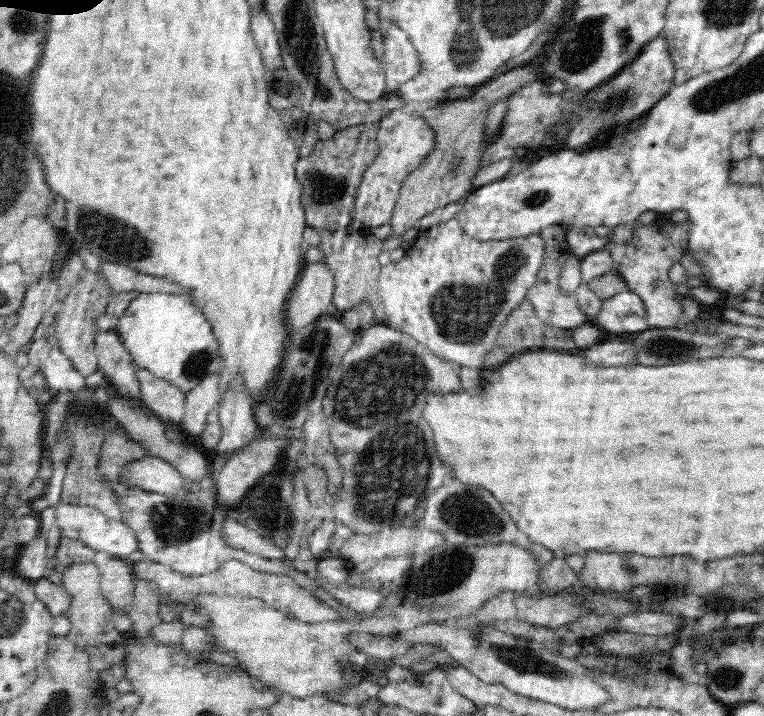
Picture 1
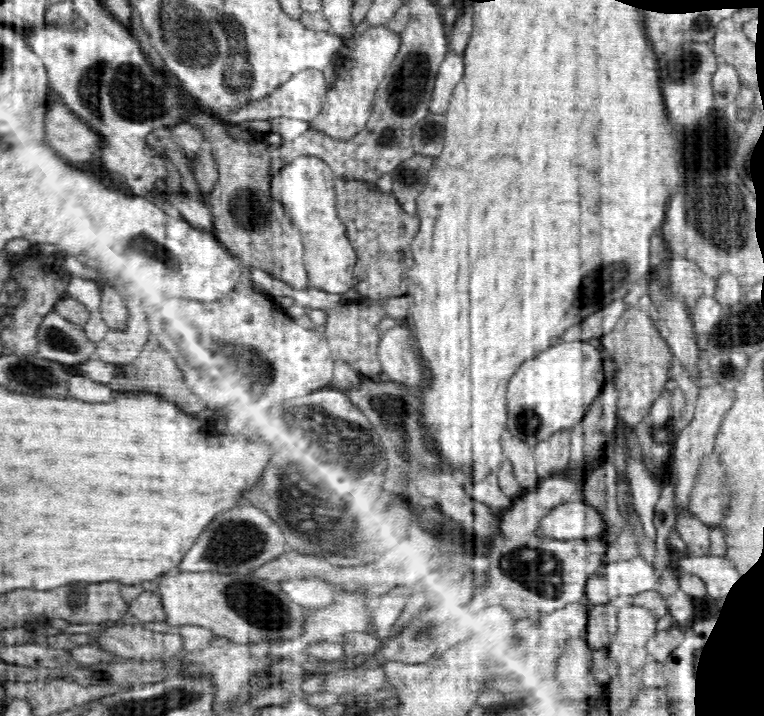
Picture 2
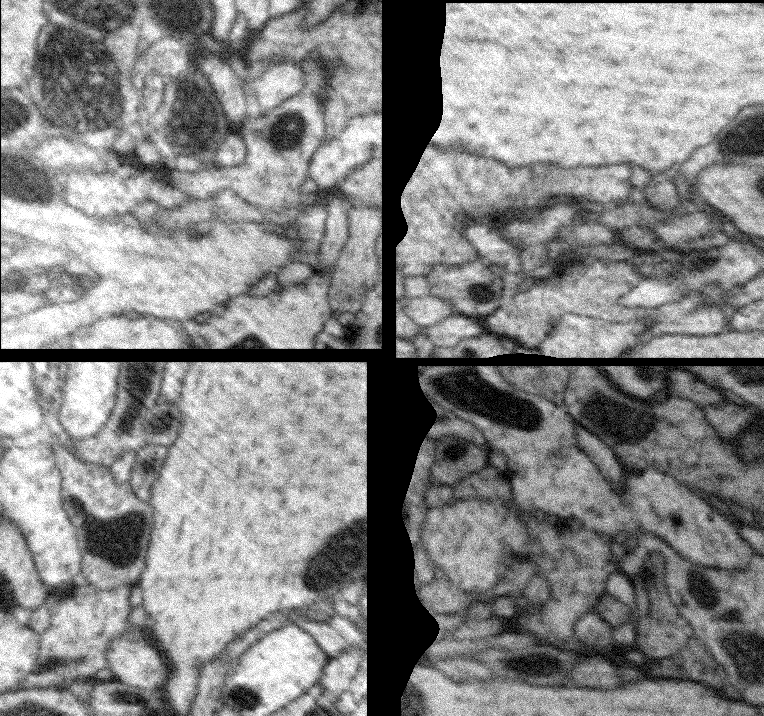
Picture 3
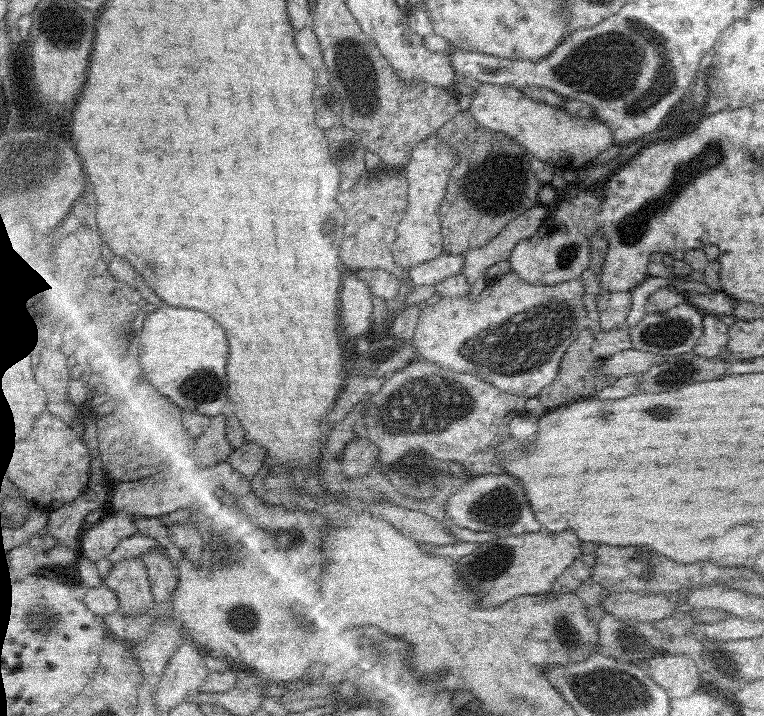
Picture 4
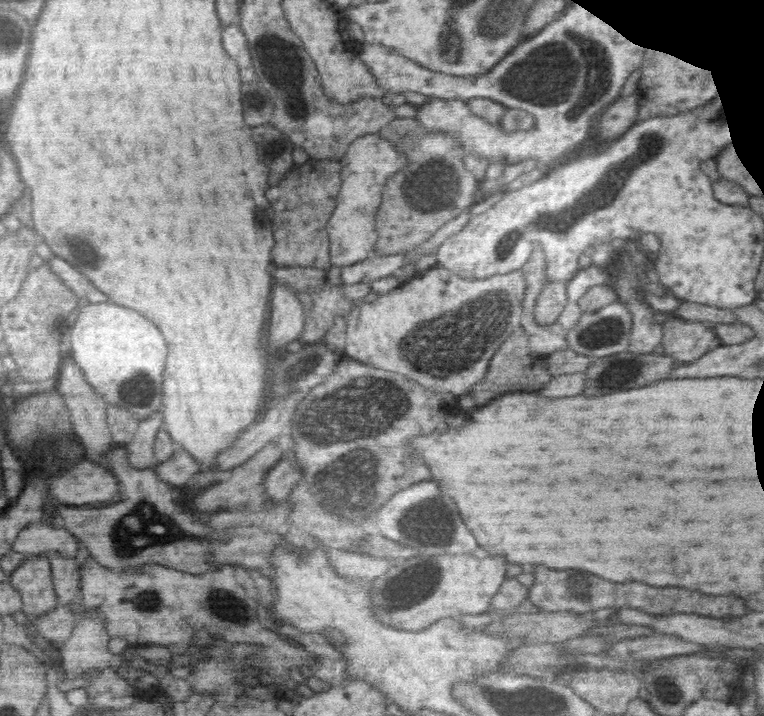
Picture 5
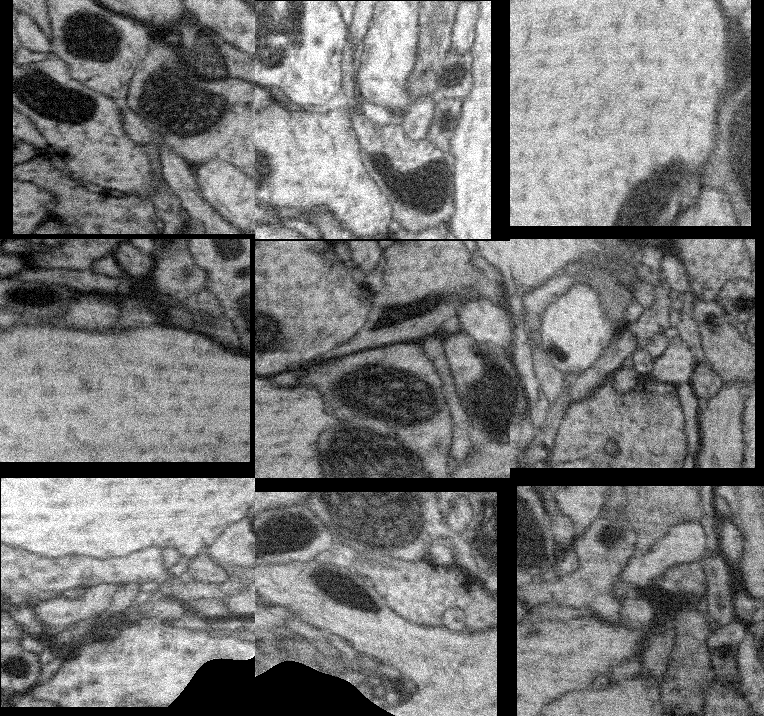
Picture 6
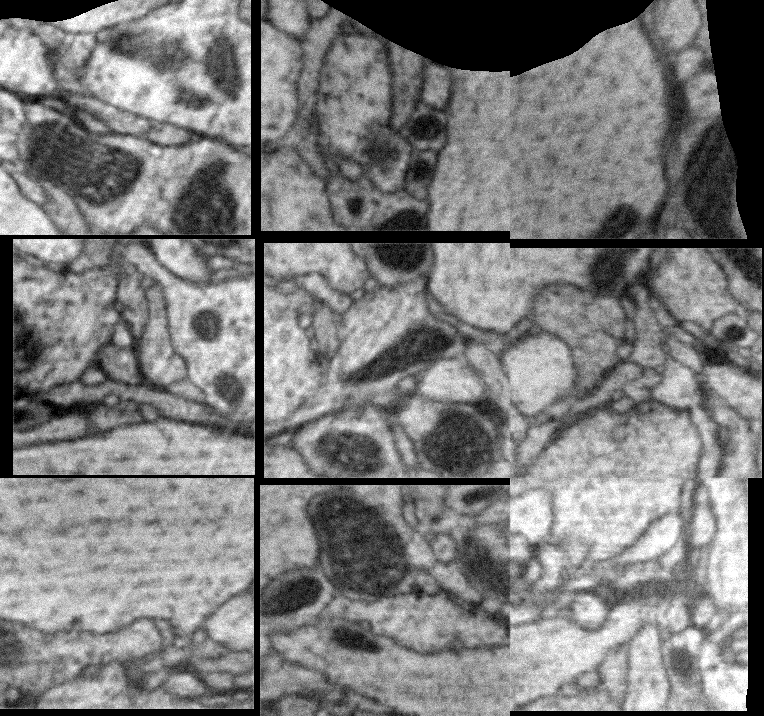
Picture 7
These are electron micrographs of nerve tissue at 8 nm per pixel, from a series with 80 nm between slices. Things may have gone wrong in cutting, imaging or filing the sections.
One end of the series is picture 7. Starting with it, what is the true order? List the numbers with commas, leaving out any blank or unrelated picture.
7, 6, 3, 1, 2, 5, 4

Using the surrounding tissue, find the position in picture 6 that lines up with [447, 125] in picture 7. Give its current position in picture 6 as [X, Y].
[473, 68]

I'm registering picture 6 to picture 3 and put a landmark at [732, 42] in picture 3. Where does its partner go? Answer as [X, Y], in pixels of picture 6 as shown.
[239, 416]

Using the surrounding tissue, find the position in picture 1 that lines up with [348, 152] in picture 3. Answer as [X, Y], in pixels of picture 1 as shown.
[100, 532]

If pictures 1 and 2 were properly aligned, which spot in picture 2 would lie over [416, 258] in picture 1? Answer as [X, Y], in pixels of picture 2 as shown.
[282, 324]

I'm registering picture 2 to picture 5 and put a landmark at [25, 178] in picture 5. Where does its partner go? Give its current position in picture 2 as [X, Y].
[656, 217]

